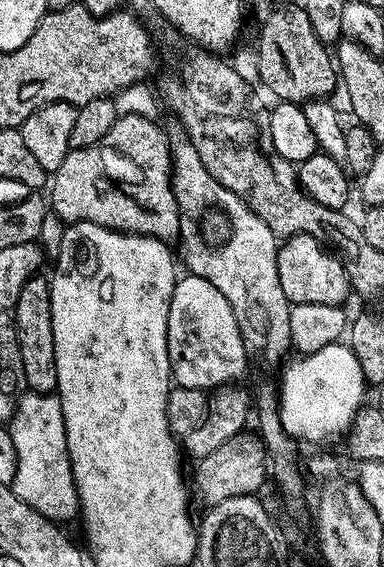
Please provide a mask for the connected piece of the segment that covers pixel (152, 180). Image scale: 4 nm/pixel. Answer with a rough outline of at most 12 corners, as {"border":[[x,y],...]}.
{"border":[[120,116],[50,177],[50,211],[174,241],[171,145]]}

